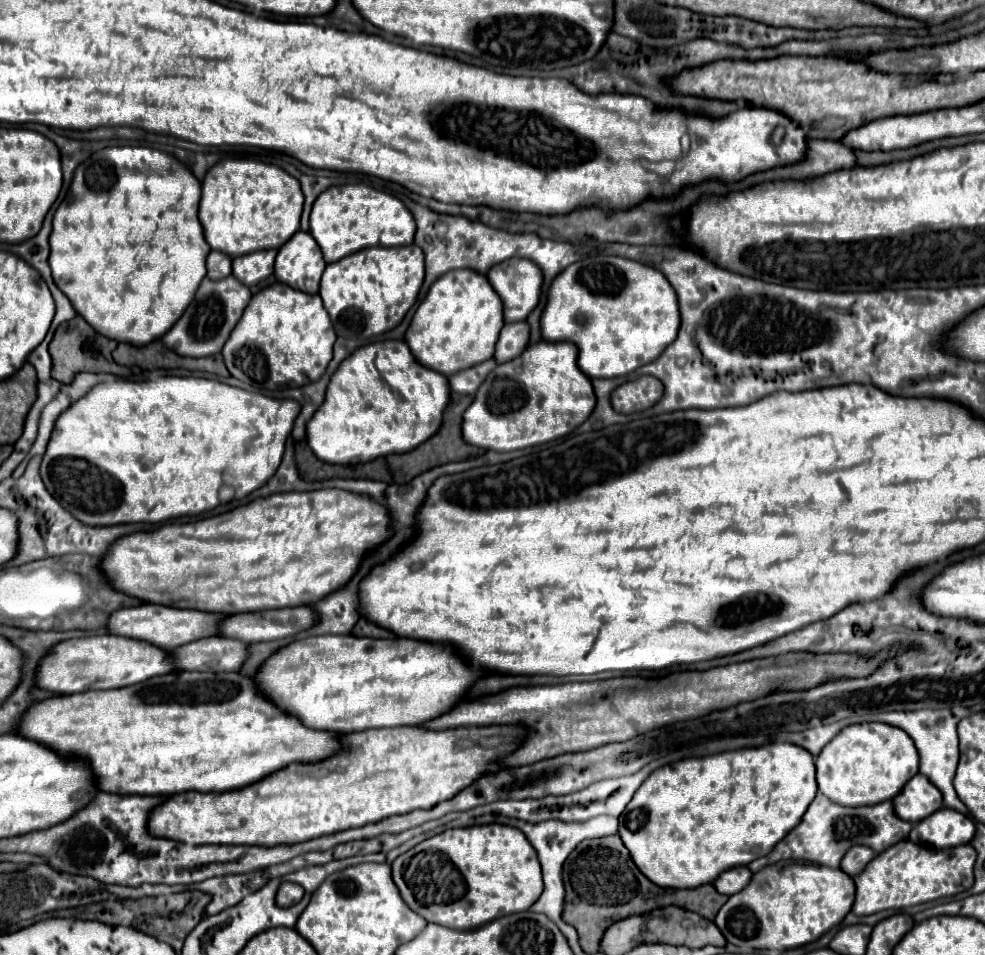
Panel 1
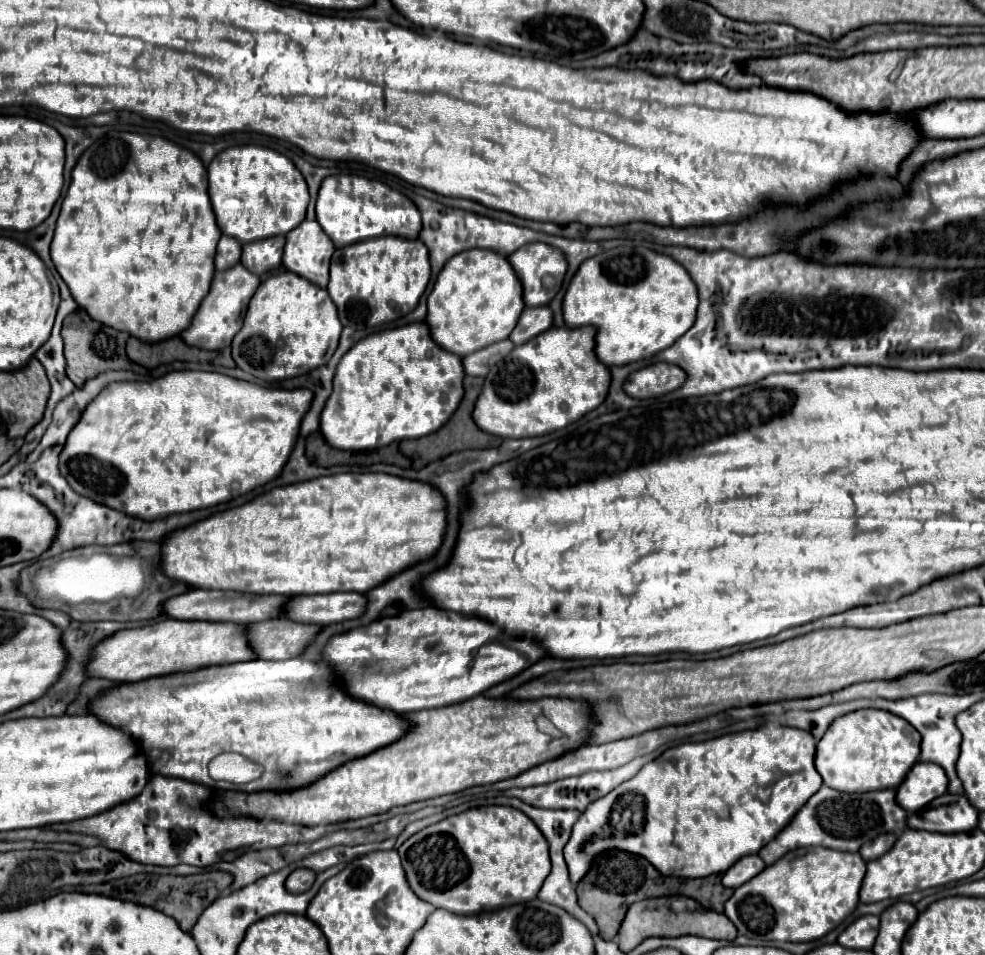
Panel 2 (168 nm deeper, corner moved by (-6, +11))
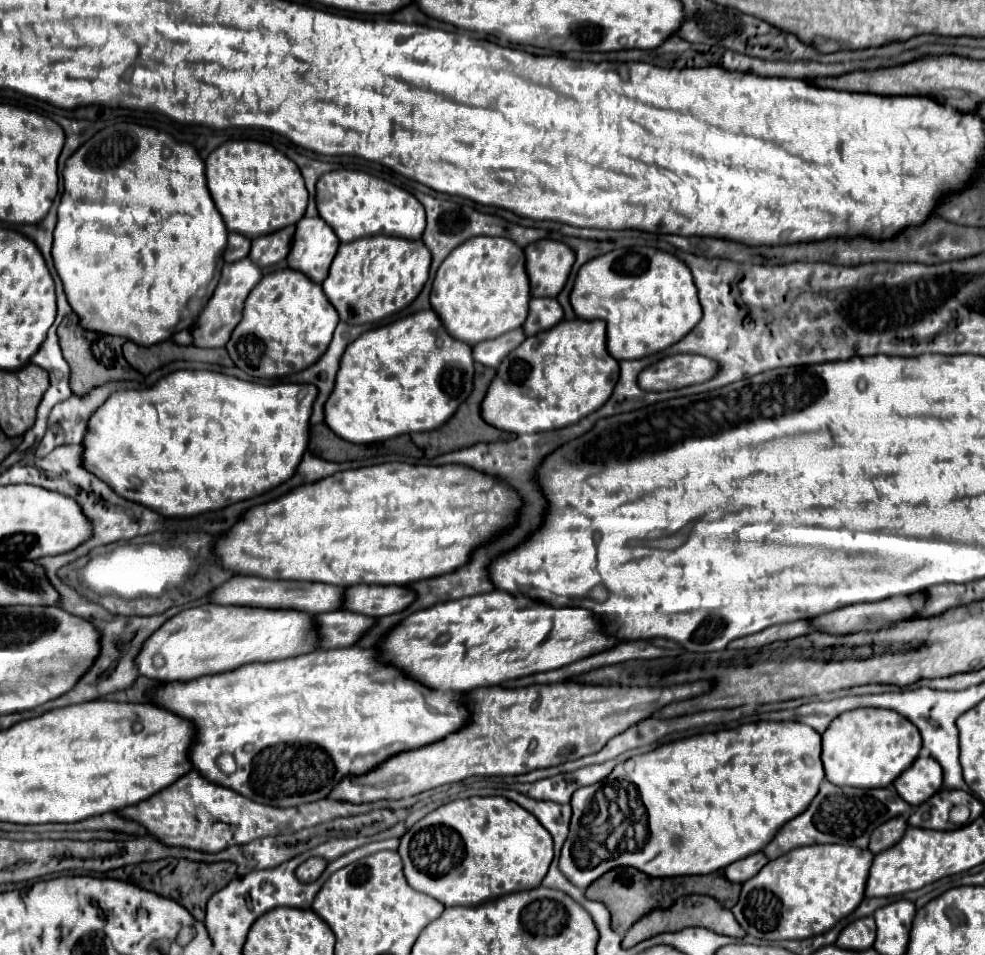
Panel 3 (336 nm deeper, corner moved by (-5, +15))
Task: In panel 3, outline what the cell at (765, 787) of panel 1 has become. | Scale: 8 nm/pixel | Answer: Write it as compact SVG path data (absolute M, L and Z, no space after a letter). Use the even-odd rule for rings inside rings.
M759 721L759 723L747 723L741 725L741 729L727 729L727 731L717 731L717 733L703 733L703 735L693 735L689 739L665 743L645 755L635 755L629 761L619 763L615 771L601 781L599 785L589 785L577 789L571 799L573 807L573 817L571 817L571 827L569 827L569 837L561 849L561 859L559 859L559 869L561 873L579 889L587 889L603 871L609 871L613 867L629 865L635 869L641 869L643 873L651 877L677 877L677 875L707 875L717 869L723 869L731 865L737 859L743 859L747 855L753 855L761 851L773 837L775 833L793 817L803 813L817 795L819 785L823 781L823 765L821 765L821 735L815 729L809 729L809 725L793 723L793 721Z

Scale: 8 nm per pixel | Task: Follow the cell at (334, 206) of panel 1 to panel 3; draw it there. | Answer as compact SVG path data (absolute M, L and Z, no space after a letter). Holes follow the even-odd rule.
M331 171L317 181L317 211L331 229L337 233L339 241L349 243L367 235L397 235L405 239L421 239L425 229L423 205L401 191L393 183L379 177L371 177L361 171Z

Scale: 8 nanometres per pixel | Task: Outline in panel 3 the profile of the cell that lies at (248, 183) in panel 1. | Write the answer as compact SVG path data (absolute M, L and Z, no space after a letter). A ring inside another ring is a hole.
M227 141L205 161L207 187L227 231L259 237L295 225L307 209L307 189L299 167L283 153L259 141Z

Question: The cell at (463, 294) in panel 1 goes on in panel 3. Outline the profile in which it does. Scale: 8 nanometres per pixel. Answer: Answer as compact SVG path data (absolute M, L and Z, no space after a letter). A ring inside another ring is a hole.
M473 237L441 263L431 289L431 307L453 339L475 345L523 325L529 309L529 279L523 249L503 237Z

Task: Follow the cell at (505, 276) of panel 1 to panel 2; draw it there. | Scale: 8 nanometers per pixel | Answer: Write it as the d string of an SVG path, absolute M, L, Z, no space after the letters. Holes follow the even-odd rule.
M528 243L508 259L522 281L524 303L528 307L548 305L560 291L568 269L568 261L560 249L546 243Z

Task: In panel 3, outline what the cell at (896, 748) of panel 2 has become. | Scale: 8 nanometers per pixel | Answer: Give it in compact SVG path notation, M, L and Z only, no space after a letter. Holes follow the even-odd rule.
M855 709L837 715L823 733L821 761L825 779L833 785L885 787L891 785L917 757L921 749L919 729L889 709Z

